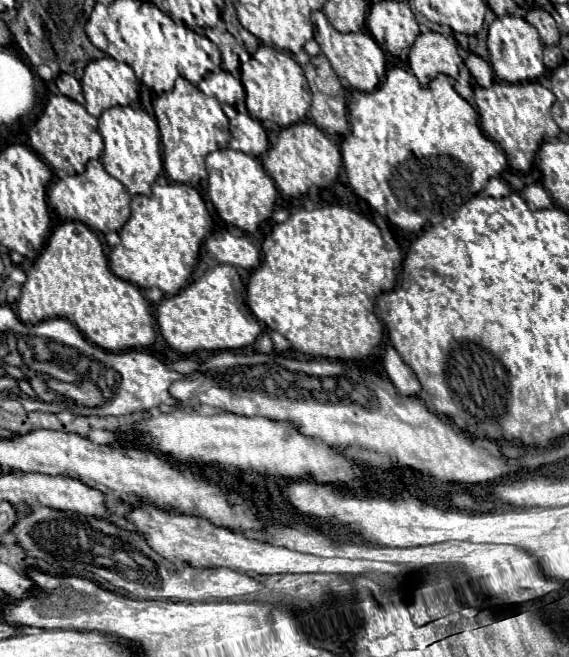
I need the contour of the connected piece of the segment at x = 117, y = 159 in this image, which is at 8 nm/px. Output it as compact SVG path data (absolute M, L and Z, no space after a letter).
M112 107L102 113L100 135L104 137L104 153L100 157L104 169L118 179L130 195L150 195L150 187L162 173L162 153L160 153L160 131L158 123L146 113L132 107Z

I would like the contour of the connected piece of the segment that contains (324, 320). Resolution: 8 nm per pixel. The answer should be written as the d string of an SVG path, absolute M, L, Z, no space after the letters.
M337 203L310 211L300 208L284 223L275 224L262 243L264 261L252 271L246 303L270 329L282 333L296 351L328 359L368 359L382 343L384 329L374 315L376 297L396 285L403 253L391 230L384 232L368 217Z

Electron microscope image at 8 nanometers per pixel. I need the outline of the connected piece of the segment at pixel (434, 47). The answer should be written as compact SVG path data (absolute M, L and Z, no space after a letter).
M424 33L416 39L408 55L410 69L418 77L420 85L428 85L436 75L444 73L450 77L458 77L460 55L456 45L452 45L440 33Z

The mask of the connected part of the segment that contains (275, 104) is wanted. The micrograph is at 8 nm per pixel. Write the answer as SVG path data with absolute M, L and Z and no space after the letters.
M262 45L250 61L241 64L241 72L241 82L246 92L245 105L252 117L258 117L260 121L268 119L280 127L306 119L312 95L302 67L288 53Z

